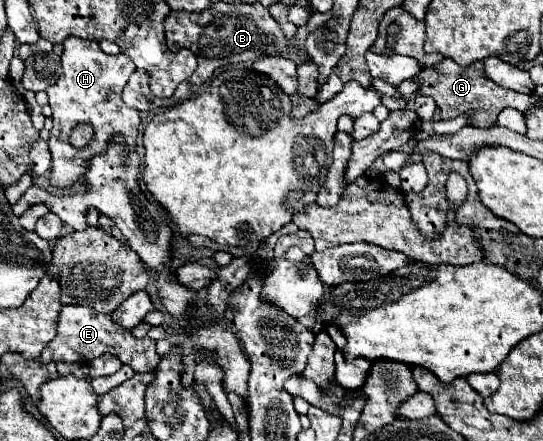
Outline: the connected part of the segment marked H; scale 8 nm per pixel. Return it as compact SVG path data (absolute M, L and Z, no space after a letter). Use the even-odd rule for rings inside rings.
M70 36L64 40L64 52L62 52L62 74L54 86L46 90L50 98L52 108L52 120L54 128L50 132L50 152L52 152L52 172L50 180L54 186L72 186L74 182L84 182L86 162L102 154L112 138L112 134L122 134L126 144L134 148L138 144L138 126L140 126L140 114L134 108L128 108L122 102L122 90L128 84L130 76L134 74L132 60L120 52L116 56L110 56L100 50L98 42ZM76 124L92 124L96 136L92 138L92 144L88 144L84 150L72 148L68 144L68 136Z

